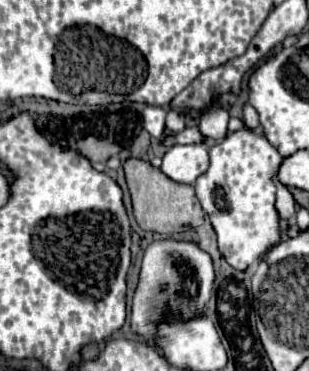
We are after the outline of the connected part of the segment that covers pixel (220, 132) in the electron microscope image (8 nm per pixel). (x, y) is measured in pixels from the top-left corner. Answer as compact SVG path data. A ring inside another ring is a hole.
M210 107L202 113L202 123L200 123L200 133L206 137L206 139L212 139L212 141L220 141L226 137L228 133L228 111L224 111L222 107Z

